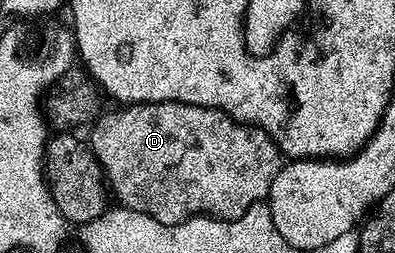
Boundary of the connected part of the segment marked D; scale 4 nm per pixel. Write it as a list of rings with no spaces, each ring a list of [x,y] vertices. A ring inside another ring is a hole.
[[[133,103],[120,106],[115,110],[119,111],[108,110],[93,123],[90,128],[92,131],[89,146],[103,167],[106,182],[109,184],[114,198],[116,195],[119,198],[118,202],[122,206],[128,207],[130,211],[140,211],[162,223],[183,223],[192,217],[236,219],[244,215],[254,203],[264,202],[270,196],[273,177],[277,177],[281,166],[281,152],[279,146],[259,127],[236,123],[224,111],[218,111],[212,107],[198,107],[188,103]]]

